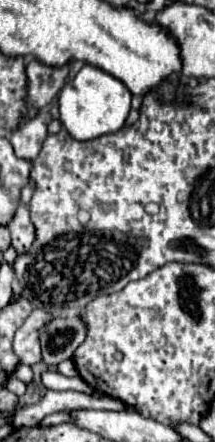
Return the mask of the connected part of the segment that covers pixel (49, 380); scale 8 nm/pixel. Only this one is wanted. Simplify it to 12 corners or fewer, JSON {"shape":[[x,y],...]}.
{"shape":[[57,370],[41,372],[49,390],[77,390],[93,394],[81,376],[67,378]]}

